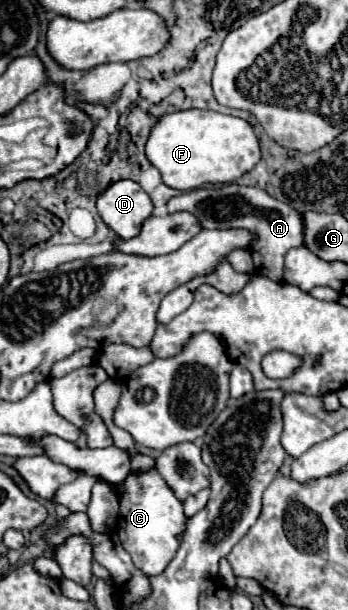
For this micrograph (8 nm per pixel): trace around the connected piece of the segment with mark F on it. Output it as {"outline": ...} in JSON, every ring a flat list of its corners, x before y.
{"outline":[[181,110,161,116,151,128,145,156,161,172,163,184,185,192,203,184,235,182,259,162,261,152,249,122,213,110]]}

